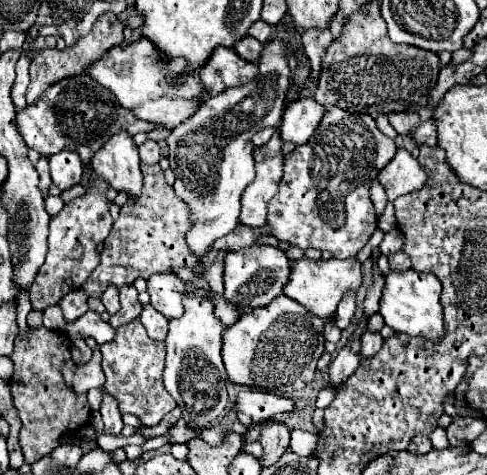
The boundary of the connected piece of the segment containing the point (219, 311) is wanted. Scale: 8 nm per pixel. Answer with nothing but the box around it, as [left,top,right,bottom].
[216,294,240,326]

